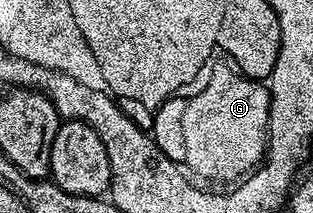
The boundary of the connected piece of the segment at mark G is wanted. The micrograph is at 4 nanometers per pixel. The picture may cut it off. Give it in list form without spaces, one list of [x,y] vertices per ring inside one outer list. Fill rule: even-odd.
[[[215,66],[211,68],[211,72],[212,82],[208,85],[207,91],[203,92],[202,96],[199,96],[199,99],[184,112],[186,122],[189,124],[184,124],[182,128],[191,128],[191,130],[188,141],[181,145],[184,160],[182,163],[200,181],[231,180],[230,182],[235,182],[246,177],[262,161],[267,151],[271,89],[264,81],[251,80],[231,66],[228,68]],[[210,112],[215,119],[209,130],[210,136],[200,139],[201,126],[198,118],[200,116],[205,120]]]

